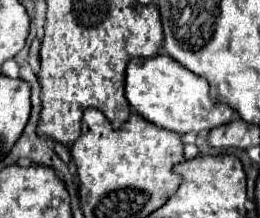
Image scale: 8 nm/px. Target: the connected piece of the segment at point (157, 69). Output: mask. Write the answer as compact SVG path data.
M156 55L150 59L132 59L126 67L126 99L136 113L146 117L150 123L186 135L190 131L200 133L218 125L230 123L236 113L226 103L212 101L206 79L194 75L170 55Z

